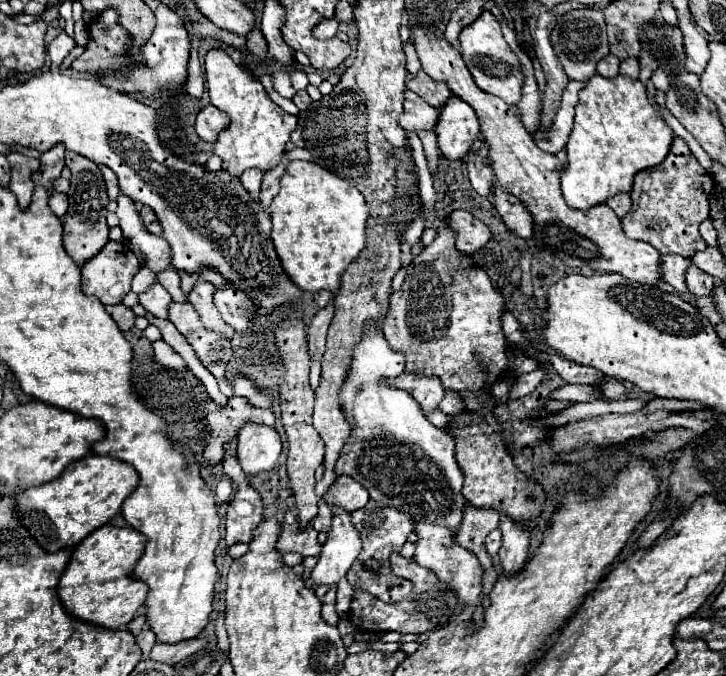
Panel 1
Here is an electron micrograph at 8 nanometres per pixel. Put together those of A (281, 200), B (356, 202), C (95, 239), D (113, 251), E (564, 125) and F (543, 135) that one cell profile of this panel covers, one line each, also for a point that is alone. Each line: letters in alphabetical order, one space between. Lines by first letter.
A B
C
D
E F

